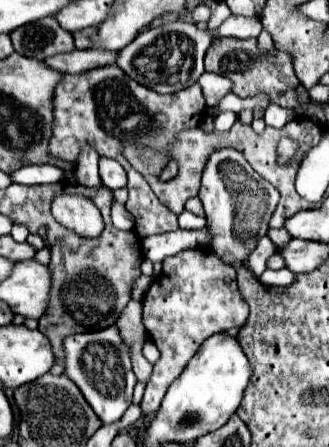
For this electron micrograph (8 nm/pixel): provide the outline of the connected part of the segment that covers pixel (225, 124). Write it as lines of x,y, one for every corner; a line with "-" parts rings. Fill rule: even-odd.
231,111
217,113
215,119
213,119
213,123
215,123
215,131
217,131
217,133
227,133
227,131
233,127
235,119
237,119
237,115
231,113

